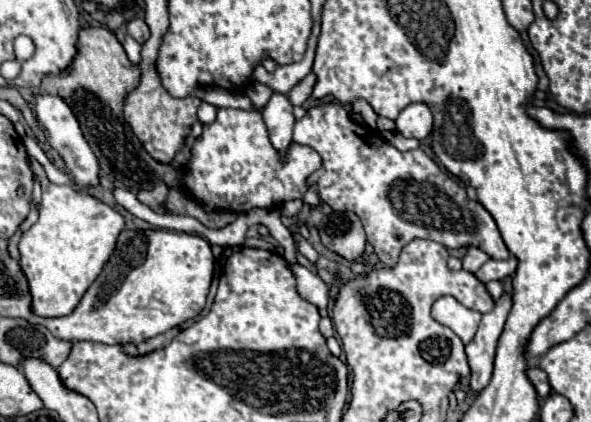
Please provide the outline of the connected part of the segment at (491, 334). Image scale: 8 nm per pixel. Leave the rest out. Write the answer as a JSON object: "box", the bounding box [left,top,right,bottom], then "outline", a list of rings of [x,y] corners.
{"box":[466,291,512,393],"outline":[[[504,291],[502,297],[496,301],[496,307],[490,313],[482,315],[474,339],[466,345],[466,355],[472,369],[470,385],[476,393],[482,391],[492,377],[498,337],[502,335],[510,309],[512,309],[512,293]]]}

